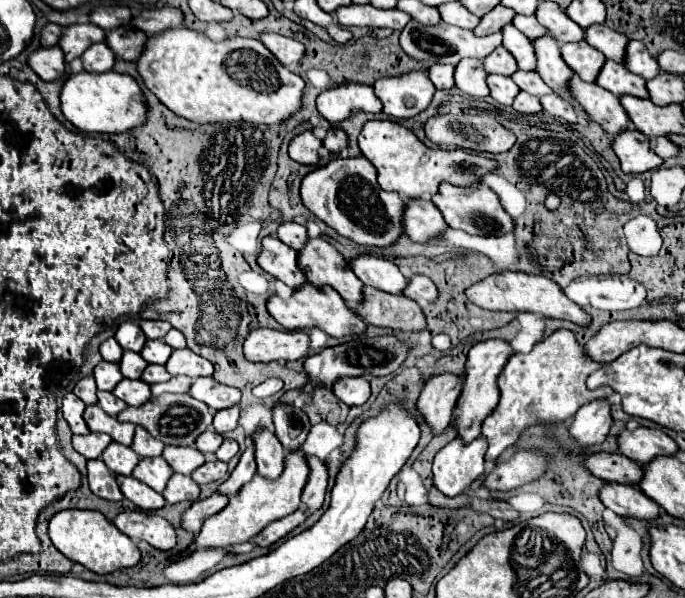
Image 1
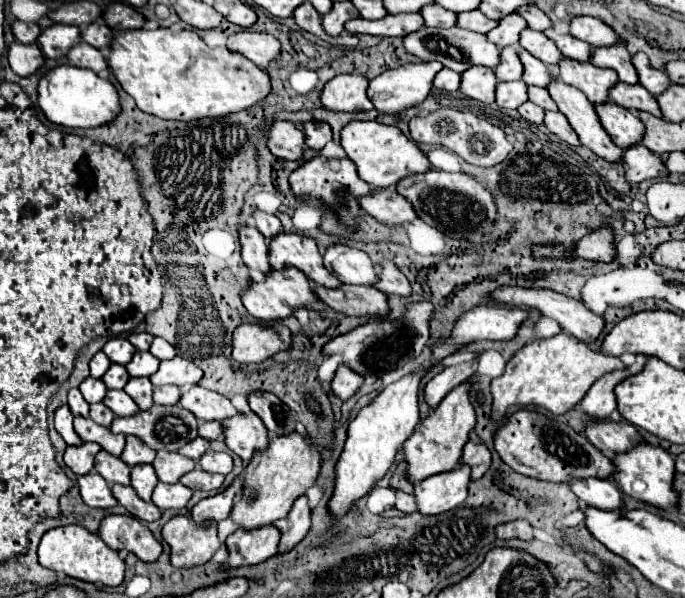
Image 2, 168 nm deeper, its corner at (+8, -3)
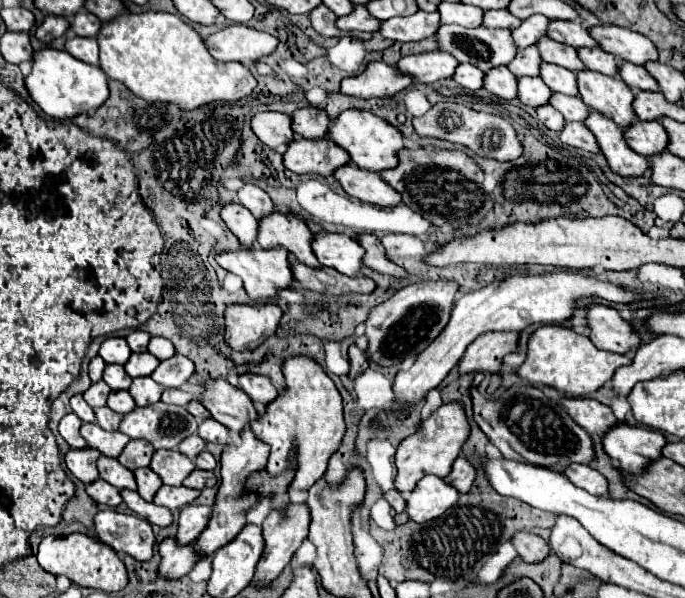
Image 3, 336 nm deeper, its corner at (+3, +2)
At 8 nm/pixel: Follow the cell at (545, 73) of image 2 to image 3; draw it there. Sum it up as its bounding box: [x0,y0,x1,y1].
[539,63,577,95]

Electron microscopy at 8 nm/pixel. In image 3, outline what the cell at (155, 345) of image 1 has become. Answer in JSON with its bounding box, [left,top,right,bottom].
[125,351,161,377]

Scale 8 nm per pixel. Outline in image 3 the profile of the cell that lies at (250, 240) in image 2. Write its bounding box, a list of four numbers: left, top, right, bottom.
[221,203,259,249]

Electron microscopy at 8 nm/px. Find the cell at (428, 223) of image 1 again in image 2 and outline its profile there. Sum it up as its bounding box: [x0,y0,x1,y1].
[360,188,416,226]

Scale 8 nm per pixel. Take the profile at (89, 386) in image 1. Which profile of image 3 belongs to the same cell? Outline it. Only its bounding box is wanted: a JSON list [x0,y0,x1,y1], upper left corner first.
[71,395,95,423]

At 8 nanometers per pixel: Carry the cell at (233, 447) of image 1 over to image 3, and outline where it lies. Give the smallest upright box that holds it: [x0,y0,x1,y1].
[195,451,217,469]

